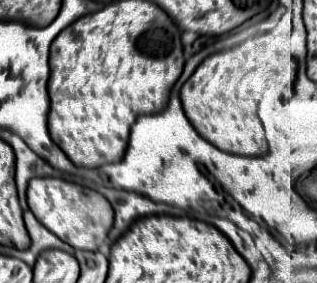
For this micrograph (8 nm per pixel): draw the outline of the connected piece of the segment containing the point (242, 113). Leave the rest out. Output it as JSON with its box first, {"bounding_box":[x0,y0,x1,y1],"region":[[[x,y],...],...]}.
{"bounding_box":[180,86,268,156],"region":[[[182,86],[180,98],[192,126],[216,148],[240,156],[262,156],[268,152],[264,128],[256,108],[246,108],[244,100],[236,100],[238,94],[202,92],[202,86]]]}

